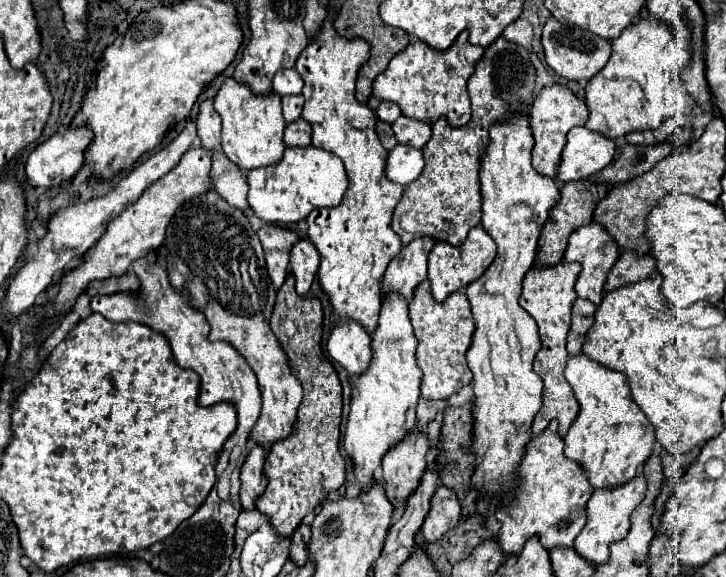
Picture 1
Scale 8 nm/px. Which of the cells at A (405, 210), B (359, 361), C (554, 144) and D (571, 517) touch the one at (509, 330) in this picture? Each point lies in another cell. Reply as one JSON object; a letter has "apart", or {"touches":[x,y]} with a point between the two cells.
{"A":{"touches":[482,154]},"B":"apart","C":{"touches":[532,150]},"D":{"touches":[516,471]}}

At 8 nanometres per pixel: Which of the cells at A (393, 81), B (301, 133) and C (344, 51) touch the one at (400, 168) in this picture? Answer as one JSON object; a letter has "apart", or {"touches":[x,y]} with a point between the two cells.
{"A":"apart","B":"apart","C":{"touches":[387,175]}}

